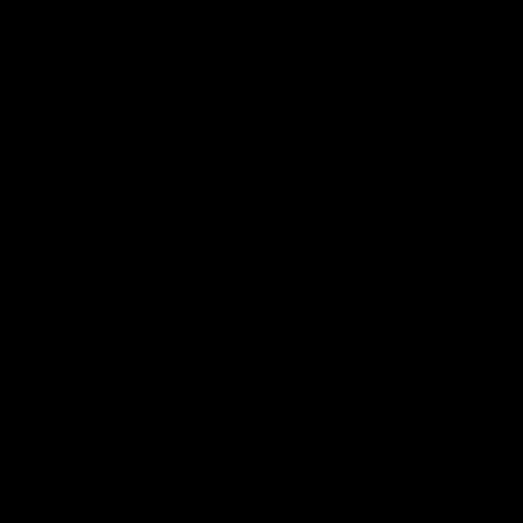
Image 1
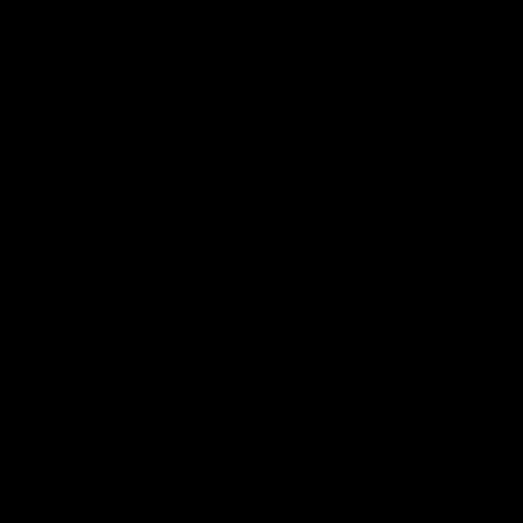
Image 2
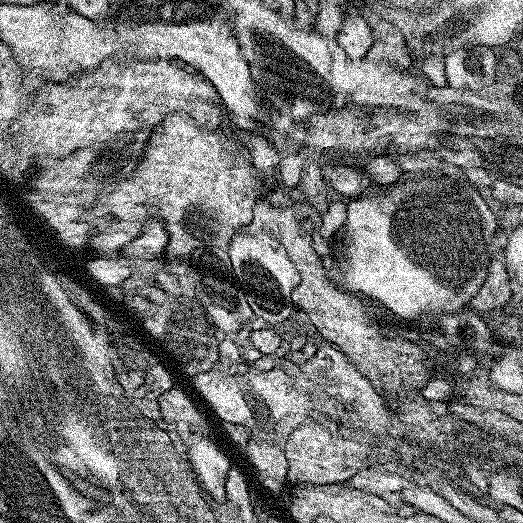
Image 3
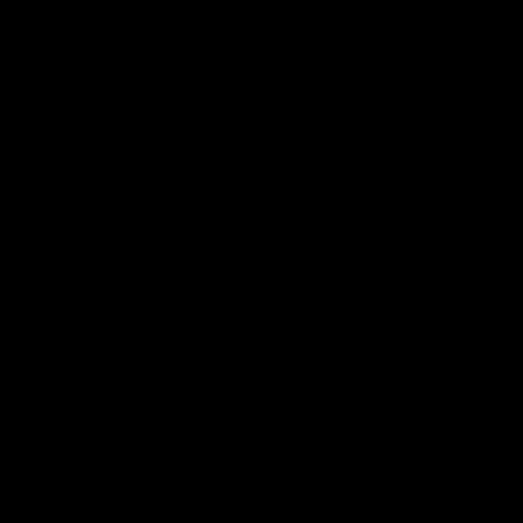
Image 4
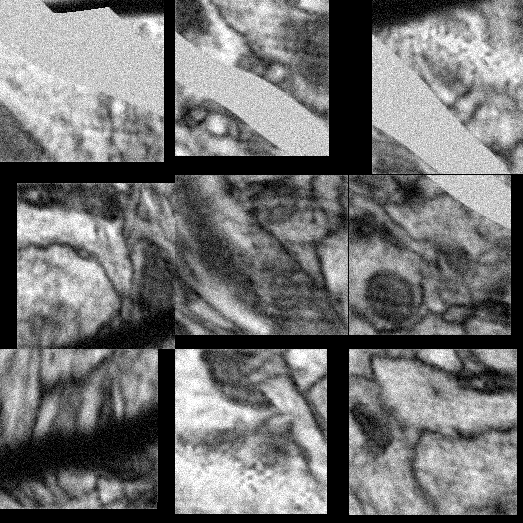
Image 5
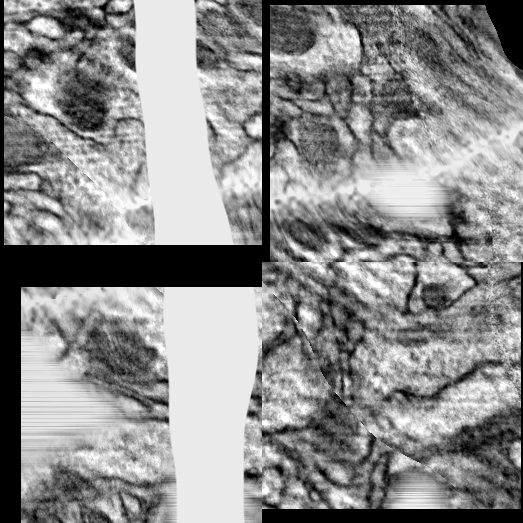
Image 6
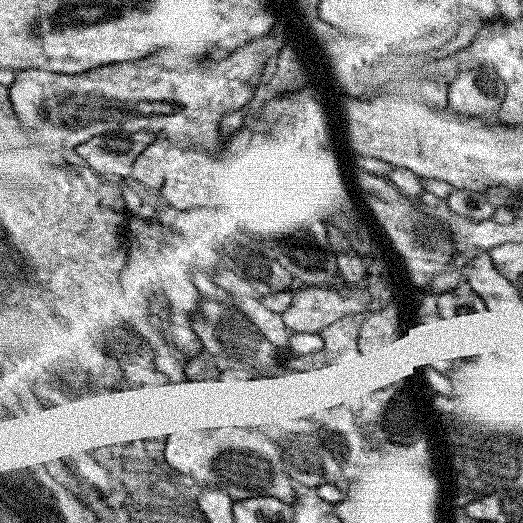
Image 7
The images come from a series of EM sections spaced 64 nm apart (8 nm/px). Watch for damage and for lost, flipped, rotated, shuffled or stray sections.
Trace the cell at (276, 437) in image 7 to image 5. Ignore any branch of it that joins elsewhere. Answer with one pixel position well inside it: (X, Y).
(431, 280)

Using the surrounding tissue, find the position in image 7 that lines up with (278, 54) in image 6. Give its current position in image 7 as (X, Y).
(259, 448)

